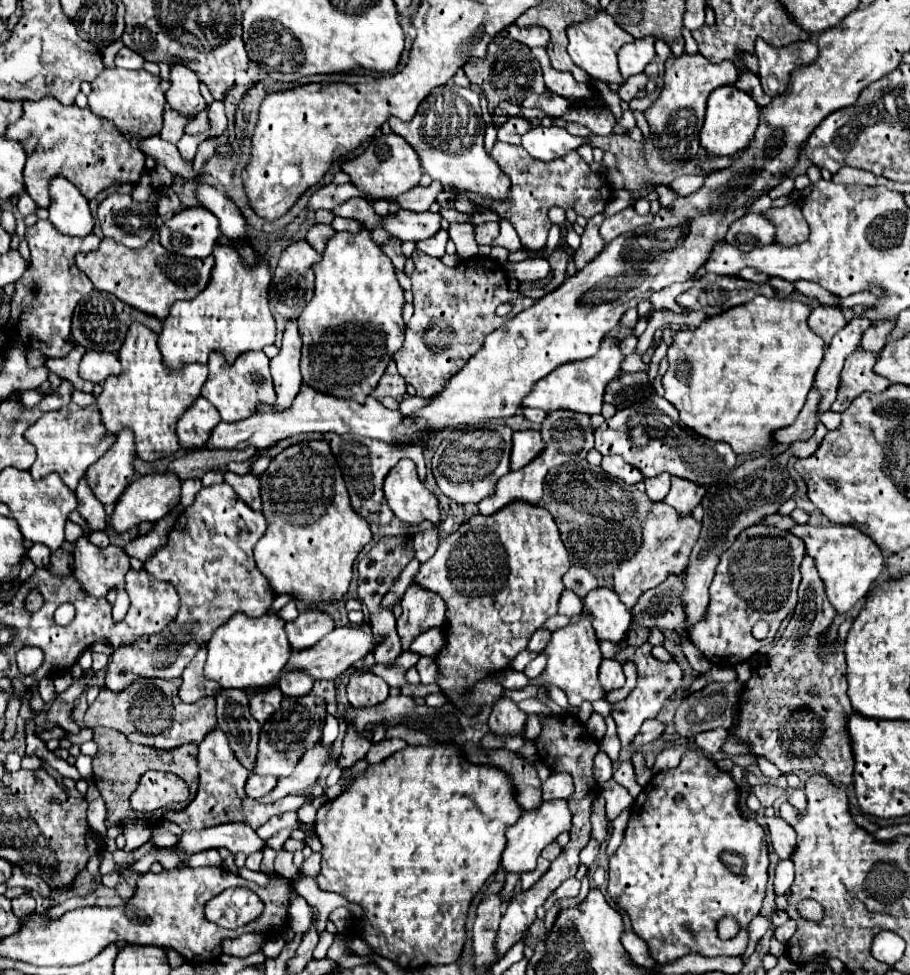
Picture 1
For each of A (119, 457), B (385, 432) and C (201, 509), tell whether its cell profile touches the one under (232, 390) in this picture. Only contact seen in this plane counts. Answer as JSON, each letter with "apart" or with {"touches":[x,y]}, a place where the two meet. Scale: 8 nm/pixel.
{"A":"apart","B":{"touches":[237,421]},"C":"apart"}

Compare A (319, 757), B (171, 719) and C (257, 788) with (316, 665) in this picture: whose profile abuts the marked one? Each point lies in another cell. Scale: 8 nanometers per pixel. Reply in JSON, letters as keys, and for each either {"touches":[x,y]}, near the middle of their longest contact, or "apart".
{"A":"apart","B":"apart","C":"apart"}

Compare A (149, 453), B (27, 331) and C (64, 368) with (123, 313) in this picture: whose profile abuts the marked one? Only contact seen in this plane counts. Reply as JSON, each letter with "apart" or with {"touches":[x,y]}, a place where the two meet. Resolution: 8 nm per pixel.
{"A":{"touches":[129,328]},"B":{"touches":[73,311]},"C":{"touches":[79,345]}}

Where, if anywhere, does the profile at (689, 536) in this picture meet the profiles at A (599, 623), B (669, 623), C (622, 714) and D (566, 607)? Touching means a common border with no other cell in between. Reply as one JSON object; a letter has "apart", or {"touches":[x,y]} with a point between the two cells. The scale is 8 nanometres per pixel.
{"A":{"touches":[619,599]},"B":{"touches":[656,586]},"C":"apart","D":"apart"}

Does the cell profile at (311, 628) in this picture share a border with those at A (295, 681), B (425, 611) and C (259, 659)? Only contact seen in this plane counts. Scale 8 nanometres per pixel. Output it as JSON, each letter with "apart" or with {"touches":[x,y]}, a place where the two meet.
{"A":"apart","B":"apart","C":{"touches":[287,636]}}

